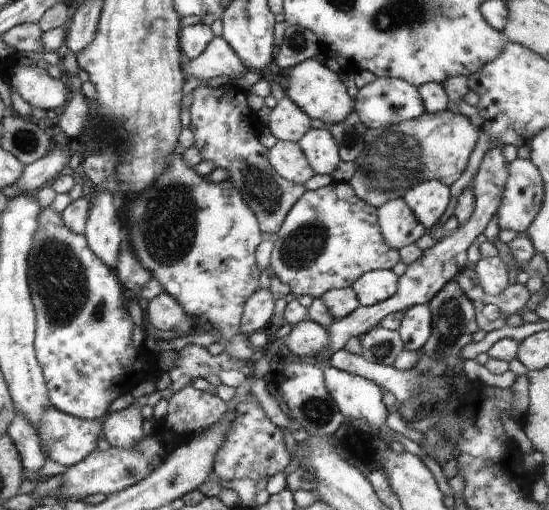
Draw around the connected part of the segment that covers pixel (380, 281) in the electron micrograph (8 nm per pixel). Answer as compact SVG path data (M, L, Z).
M379 269L362 274L353 284L359 302L371 306L391 298L397 292L399 277L389 269Z

